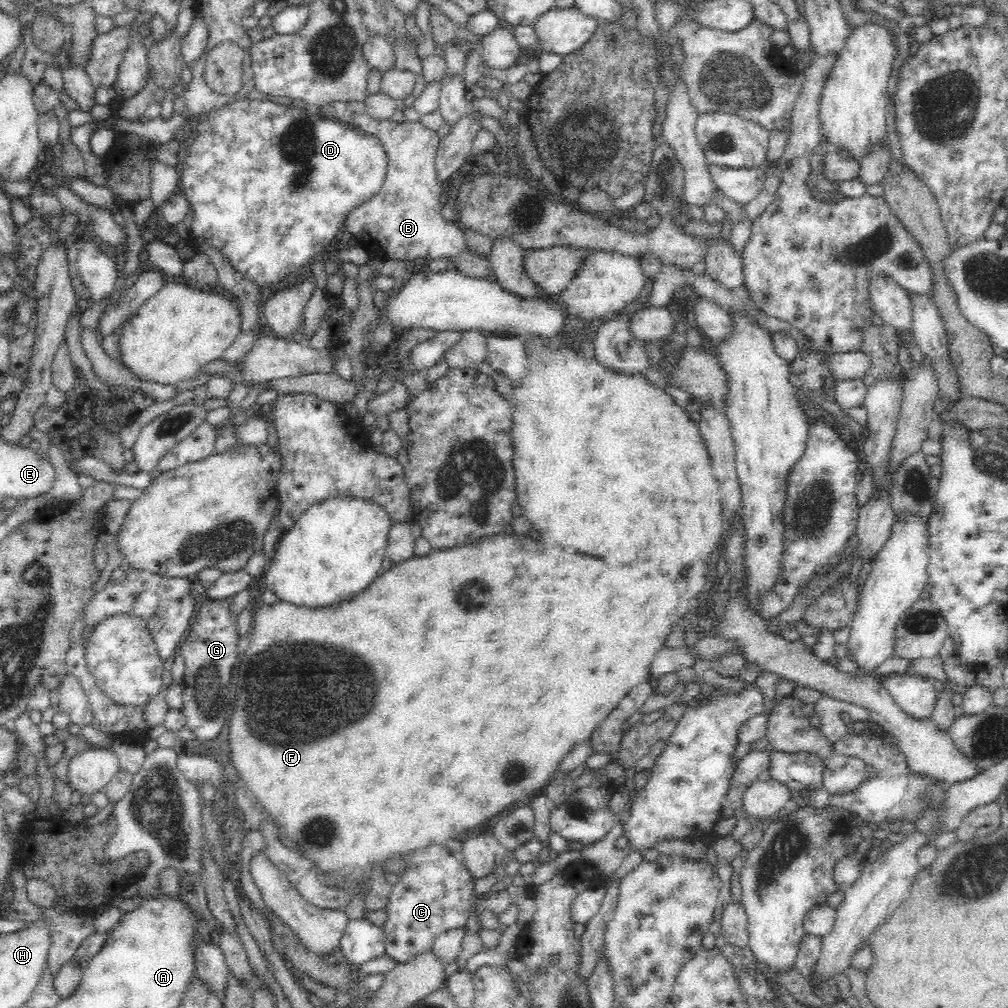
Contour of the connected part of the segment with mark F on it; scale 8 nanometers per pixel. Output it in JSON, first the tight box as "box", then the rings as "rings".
{"box":[228,533,716,881],"rings":[[[496,533],[393,563],[389,570],[382,570],[366,588],[348,600],[316,608],[282,599],[273,604],[259,602],[253,610],[248,633],[250,644],[234,671],[238,692],[236,708],[228,720],[228,742],[232,746],[230,760],[246,789],[250,788],[250,794],[276,817],[282,829],[286,829],[289,839],[296,843],[296,850],[318,863],[321,873],[330,869],[340,871],[350,881],[370,877],[377,862],[402,858],[430,844],[458,840],[461,834],[517,800],[530,800],[543,791],[564,756],[576,744],[591,738],[632,688],[651,678],[650,668],[656,654],[666,647],[666,638],[674,624],[694,606],[700,592],[706,588],[708,572],[714,568],[716,560],[714,554],[710,554],[696,578],[690,572],[682,578],[678,574],[676,578],[666,578],[660,572],[654,580],[652,574],[640,576],[636,564],[612,566],[606,558],[548,546],[546,542],[528,536]]]}

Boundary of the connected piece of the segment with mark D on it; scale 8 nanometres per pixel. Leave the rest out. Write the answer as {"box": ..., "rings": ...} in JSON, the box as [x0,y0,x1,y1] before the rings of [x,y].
{"box":[180,98,388,288],"rings":[[[267,98],[235,100],[210,111],[202,118],[198,118],[196,136],[187,152],[182,155],[181,161],[183,170],[182,176],[180,176],[180,191],[189,202],[193,218],[187,241],[196,247],[199,253],[201,253],[199,251],[200,240],[206,241],[211,246],[216,246],[229,258],[236,270],[248,276],[248,279],[254,281],[259,288],[272,287],[280,280],[300,270],[302,266],[318,259],[336,237],[350,212],[358,208],[360,204],[373,199],[382,190],[382,184],[388,174],[388,153],[386,153],[384,143],[377,136],[369,132],[362,132],[362,129],[348,121],[322,115],[319,109],[313,109],[312,106],[304,108],[294,105],[284,106]]]}

